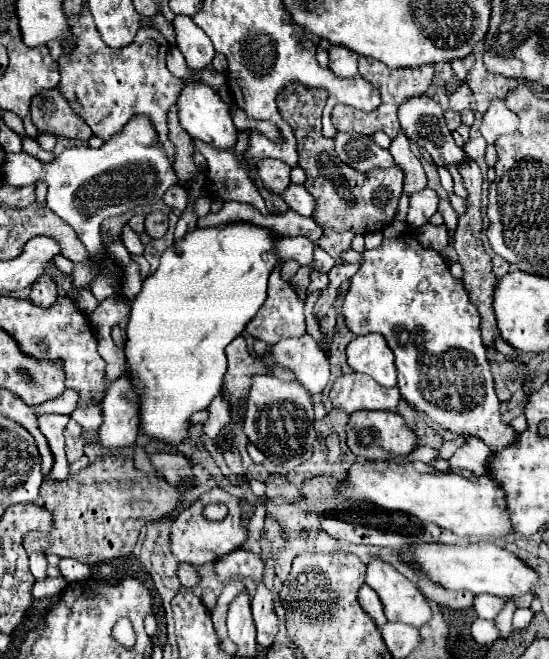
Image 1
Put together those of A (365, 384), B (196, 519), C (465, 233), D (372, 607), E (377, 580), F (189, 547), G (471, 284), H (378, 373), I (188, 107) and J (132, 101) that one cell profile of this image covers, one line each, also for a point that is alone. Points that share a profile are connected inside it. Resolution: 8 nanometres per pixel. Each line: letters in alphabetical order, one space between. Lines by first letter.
A
B F
C G
D
E
H
I
J

